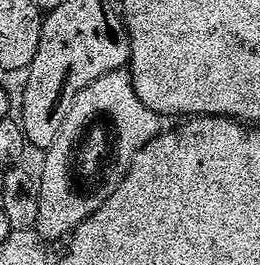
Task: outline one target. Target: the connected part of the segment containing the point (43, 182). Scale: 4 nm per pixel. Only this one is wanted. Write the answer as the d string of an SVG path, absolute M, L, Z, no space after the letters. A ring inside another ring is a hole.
M129 70L113 71L104 77L100 77L92 85L88 85L88 89L84 89L84 93L80 93L80 97L76 97L76 101L72 105L72 113L68 113L68 121L64 121L64 129L60 133L56 145L45 152L46 164L42 167L42 175L40 174L38 185L38 192L40 193L40 217L36 228L38 234L47 241L62 238L65 240L67 237L73 236L78 226L84 221L88 221L88 217L95 215L108 201L108 197L112 197L112 193L116 193L116 189L120 189L120 185L132 169L136 157L147 150L145 147L153 139L157 140L161 136L164 130L162 123L164 123L163 116L157 115L152 109L148 109L148 105L144 105L144 101L140 101L140 97L134 88L134 79L130 76ZM107 110L117 120L118 131L121 132L118 165L110 174L110 187L102 191L101 195L87 201L70 191L70 176L66 168L67 155L70 154L76 133L82 131L86 121L92 115Z

